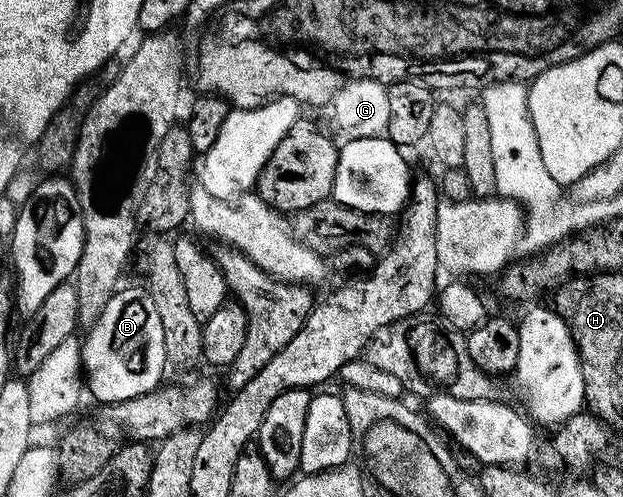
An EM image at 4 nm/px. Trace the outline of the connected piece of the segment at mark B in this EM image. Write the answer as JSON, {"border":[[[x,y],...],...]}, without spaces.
{"border":[[[145,286],[126,287],[115,291],[108,301],[104,313],[89,328],[87,339],[82,343],[82,370],[88,391],[95,395],[99,404],[119,403],[132,397],[140,397],[153,391],[163,382],[162,370],[168,367],[164,353],[164,328],[160,326],[160,317],[156,314],[156,305]]]}

